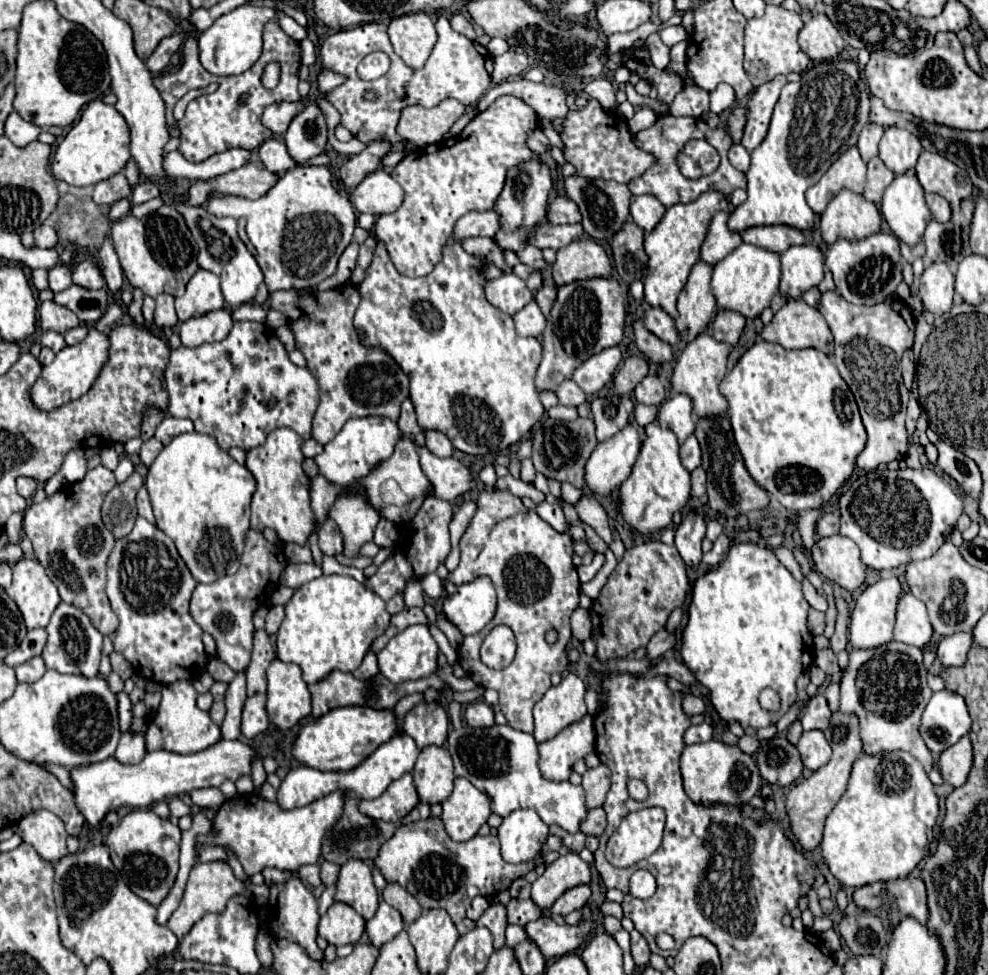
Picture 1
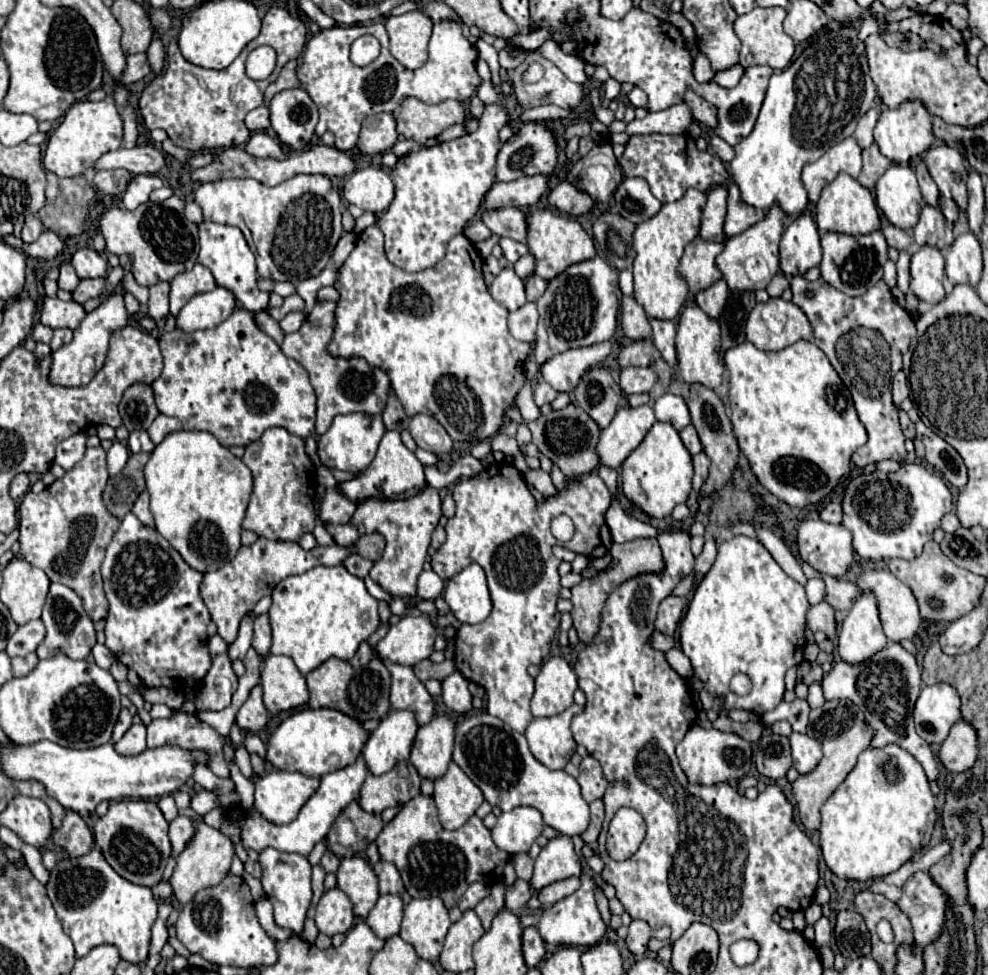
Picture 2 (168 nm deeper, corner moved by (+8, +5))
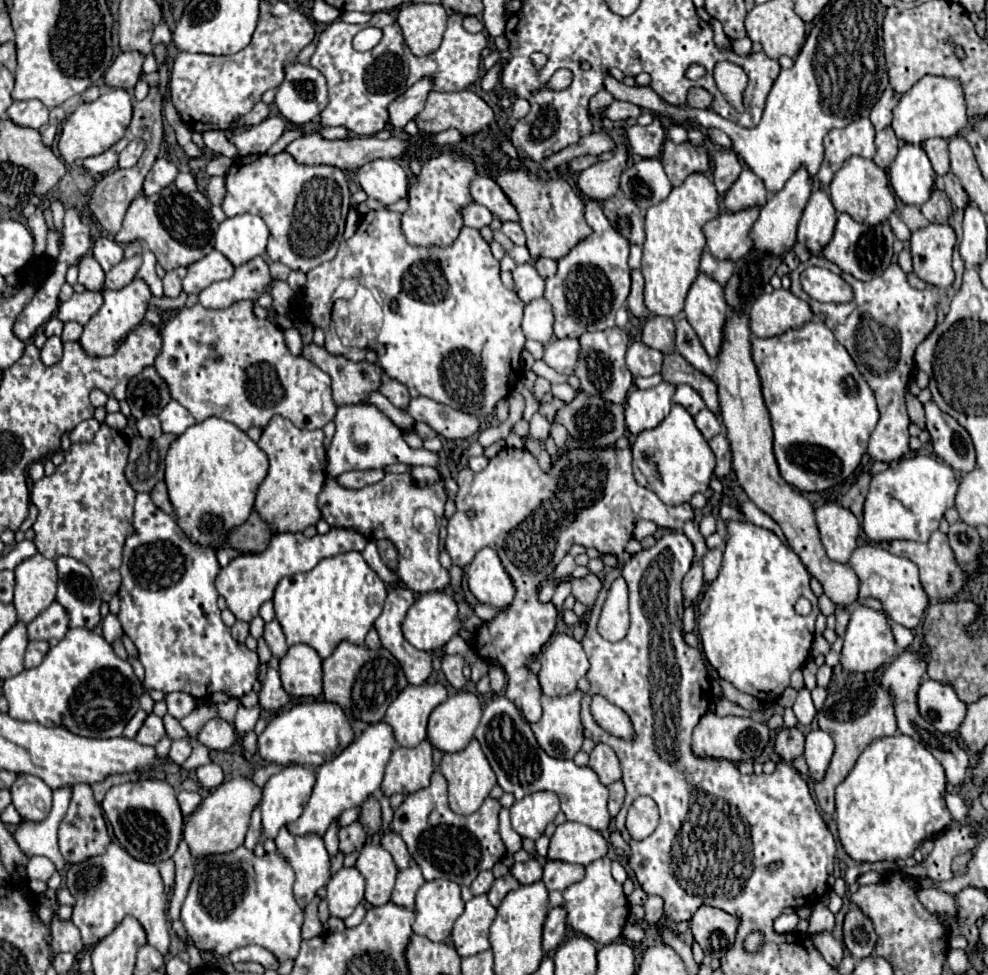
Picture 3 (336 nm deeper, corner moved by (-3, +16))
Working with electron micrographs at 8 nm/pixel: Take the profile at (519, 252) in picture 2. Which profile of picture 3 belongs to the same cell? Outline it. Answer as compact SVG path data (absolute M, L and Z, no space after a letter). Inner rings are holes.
M504 222L504 224L502 224L502 232L504 232L516 246L524 246L524 244L526 244L524 230L520 228L518 222Z

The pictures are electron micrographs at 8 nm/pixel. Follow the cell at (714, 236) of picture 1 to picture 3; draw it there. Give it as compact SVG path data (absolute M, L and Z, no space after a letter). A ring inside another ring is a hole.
M710 146L710 154L712 154L712 162L714 162L714 186L718 190L720 196L724 196L728 192L728 188L738 180L742 166L738 156L732 150L716 150L714 146Z

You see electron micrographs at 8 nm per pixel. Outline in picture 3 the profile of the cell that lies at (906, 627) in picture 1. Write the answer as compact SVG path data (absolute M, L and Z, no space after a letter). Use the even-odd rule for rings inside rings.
M866 544L866 546L856 548L856 552L852 552L850 566L860 580L860 592L858 592L860 600L864 600L864 598L880 600L884 612L894 622L902 624L904 628L912 630L922 622L924 610L928 606L928 596L920 584L918 568L914 562L910 562L908 558L902 558L902 556L894 556L892 552L888 552L884 548Z

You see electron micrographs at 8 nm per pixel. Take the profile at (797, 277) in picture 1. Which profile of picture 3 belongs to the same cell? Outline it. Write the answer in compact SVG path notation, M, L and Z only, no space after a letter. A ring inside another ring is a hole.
M824 190L812 192L804 214L800 218L798 244L802 244L810 254L820 254L822 248L832 240L836 224L836 210Z

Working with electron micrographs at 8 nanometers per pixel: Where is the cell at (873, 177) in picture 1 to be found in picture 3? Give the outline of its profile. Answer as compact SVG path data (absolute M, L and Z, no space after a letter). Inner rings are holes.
M884 128L876 132L876 156L874 164L882 170L888 170L888 166L894 162L898 152L898 138L894 136L892 128Z

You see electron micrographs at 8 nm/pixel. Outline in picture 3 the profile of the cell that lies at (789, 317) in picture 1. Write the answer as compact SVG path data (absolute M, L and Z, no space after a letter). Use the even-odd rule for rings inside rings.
M774 290L772 294L762 294L756 304L750 310L750 330L754 332L754 336L758 338L770 338L770 336L778 336L784 334L790 328L802 328L812 320L812 310L808 306L808 302L800 300L798 296L794 296L790 290Z

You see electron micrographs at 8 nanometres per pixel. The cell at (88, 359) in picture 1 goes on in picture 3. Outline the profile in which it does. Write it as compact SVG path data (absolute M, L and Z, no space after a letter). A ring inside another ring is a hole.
M132 280L122 290L104 290L102 296L104 296L104 304L102 304L100 312L96 312L96 316L92 316L92 320L84 326L84 332L78 340L84 348L84 352L94 358L112 356L112 352L116 352L116 348L126 338L126 334L144 320L144 312L148 308L148 300L150 300L150 290L142 280Z

